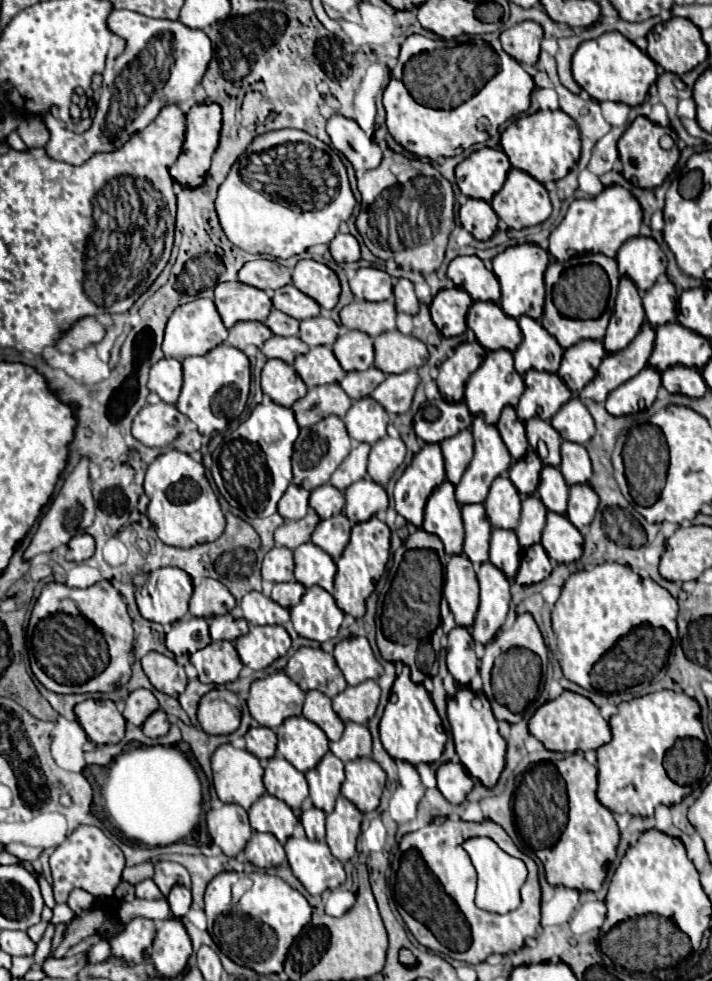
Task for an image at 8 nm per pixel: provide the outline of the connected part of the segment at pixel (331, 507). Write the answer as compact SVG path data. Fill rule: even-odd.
M323 484L323 486L315 488L315 490L311 490L309 506L311 506L321 518L331 518L331 516L343 512L345 496L343 496L343 492L339 492L333 484Z

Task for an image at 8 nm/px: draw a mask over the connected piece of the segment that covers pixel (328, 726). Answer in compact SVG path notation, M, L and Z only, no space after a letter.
M311 690L305 694L303 716L317 724L329 740L339 740L343 734L343 720L331 708L331 698L327 698L319 690Z

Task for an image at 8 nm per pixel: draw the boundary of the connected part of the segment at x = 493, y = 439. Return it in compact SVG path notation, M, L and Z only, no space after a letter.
M473 416L471 432L473 432L473 436L475 436L475 454L473 454L473 460L471 460L471 464L467 466L467 472L463 474L461 482L455 486L455 496L457 496L457 502L459 502L459 504L485 502L491 482L493 482L497 476L505 474L505 472L511 468L511 464L513 464L511 454L507 452L507 446L503 444L503 440L501 440L501 436L499 436L499 430L497 430L493 424L483 424L483 416Z

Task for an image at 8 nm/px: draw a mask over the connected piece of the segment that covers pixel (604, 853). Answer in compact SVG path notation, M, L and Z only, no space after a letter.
M573 752L555 763L560 776L566 783L568 795L567 828L555 848L547 852L535 852L545 866L547 882L553 886L567 886L575 890L593 890L597 892L605 880L607 866L615 858L615 848L619 844L619 828L613 818L613 812L605 808L597 796L597 768L591 766L583 752Z

